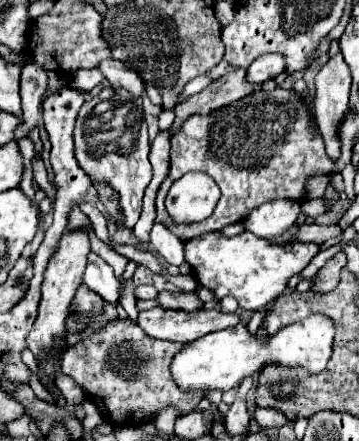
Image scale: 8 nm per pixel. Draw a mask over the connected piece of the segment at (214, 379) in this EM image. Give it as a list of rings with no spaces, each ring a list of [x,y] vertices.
[[[310,314],[306,320],[294,322],[276,334],[250,334],[246,324],[238,324],[226,330],[210,332],[184,348],[172,360],[172,376],[182,390],[230,390],[242,378],[260,372],[268,364],[278,364],[284,368],[304,368],[310,374],[320,374],[332,356],[334,342],[334,322],[324,314]]]

